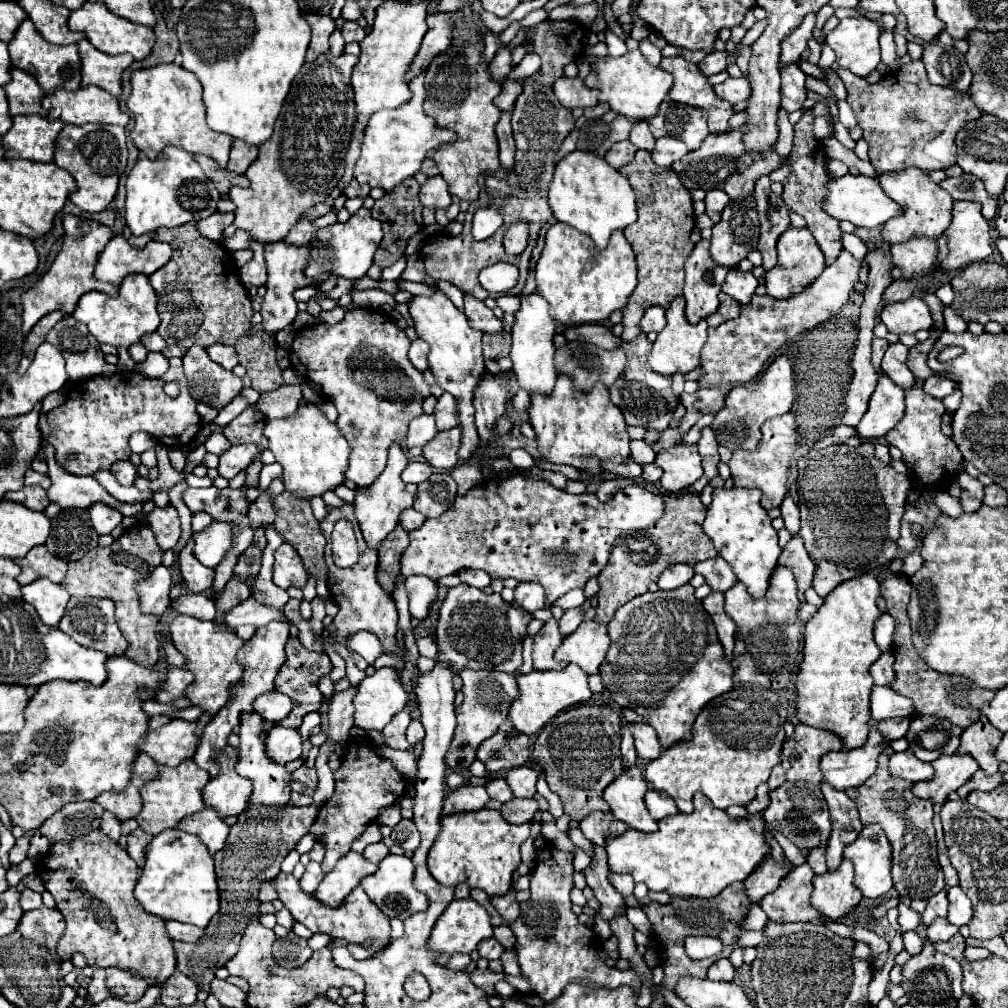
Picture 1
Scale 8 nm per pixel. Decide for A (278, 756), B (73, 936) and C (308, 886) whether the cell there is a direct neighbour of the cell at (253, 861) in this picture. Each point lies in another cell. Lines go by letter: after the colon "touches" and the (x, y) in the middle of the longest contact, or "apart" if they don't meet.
A: apart
B: touches (174, 954)
C: apart

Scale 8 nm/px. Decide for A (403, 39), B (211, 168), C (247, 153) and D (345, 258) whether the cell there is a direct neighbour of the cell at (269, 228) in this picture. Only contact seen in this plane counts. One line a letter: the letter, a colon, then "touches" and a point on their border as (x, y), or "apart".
A: touches (353, 122)
B: touches (239, 186)
C: touches (253, 160)
D: apart

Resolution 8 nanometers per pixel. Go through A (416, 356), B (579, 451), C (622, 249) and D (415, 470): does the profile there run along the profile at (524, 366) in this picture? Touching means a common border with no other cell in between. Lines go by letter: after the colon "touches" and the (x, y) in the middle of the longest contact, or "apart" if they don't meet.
A: apart
B: touches (551, 390)
C: touches (547, 308)
D: apart

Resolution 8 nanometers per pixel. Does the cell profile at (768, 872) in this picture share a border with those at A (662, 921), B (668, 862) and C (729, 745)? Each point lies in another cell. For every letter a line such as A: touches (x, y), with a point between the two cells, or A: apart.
A: touches (746, 894)
B: touches (757, 868)
C: apart

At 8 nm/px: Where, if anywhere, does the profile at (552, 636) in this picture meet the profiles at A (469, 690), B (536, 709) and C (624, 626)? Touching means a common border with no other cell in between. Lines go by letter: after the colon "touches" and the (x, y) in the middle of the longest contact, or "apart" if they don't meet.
A: apart
B: touches (550, 670)
C: apart

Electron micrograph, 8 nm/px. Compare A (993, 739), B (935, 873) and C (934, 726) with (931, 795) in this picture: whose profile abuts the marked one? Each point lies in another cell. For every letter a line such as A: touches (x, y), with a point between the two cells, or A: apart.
A: touches (971, 757)
B: touches (918, 797)
C: touches (943, 754)

